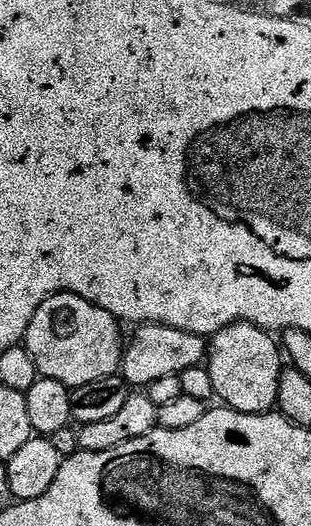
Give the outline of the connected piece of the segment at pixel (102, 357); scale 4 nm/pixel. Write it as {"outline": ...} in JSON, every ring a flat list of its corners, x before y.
{"outline":[[60,292,54,296,48,296,39,306,39,310,35,310,35,318,31,318,27,326,23,347,34,360,38,377,63,382,63,386,72,390,79,386,87,386,90,382,99,382,99,378,111,378,120,373,123,355,121,328,122,325,114,316,107,314,107,310,70,292]]}

